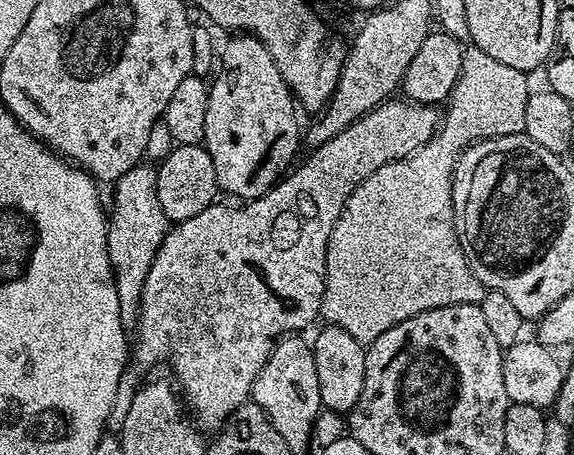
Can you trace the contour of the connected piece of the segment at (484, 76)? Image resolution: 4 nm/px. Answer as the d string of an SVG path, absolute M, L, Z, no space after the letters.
M471 42L462 47L461 53L463 66L444 105L437 133L407 158L379 166L367 182L360 184L351 194L329 239L321 316L328 323L347 330L362 346L373 344L379 334L420 312L452 304L480 304L487 291L479 278L475 278L459 246L453 217L453 168L469 145L525 131L531 85L528 75L503 66L503 62L495 62L491 54L483 54L483 50Z

